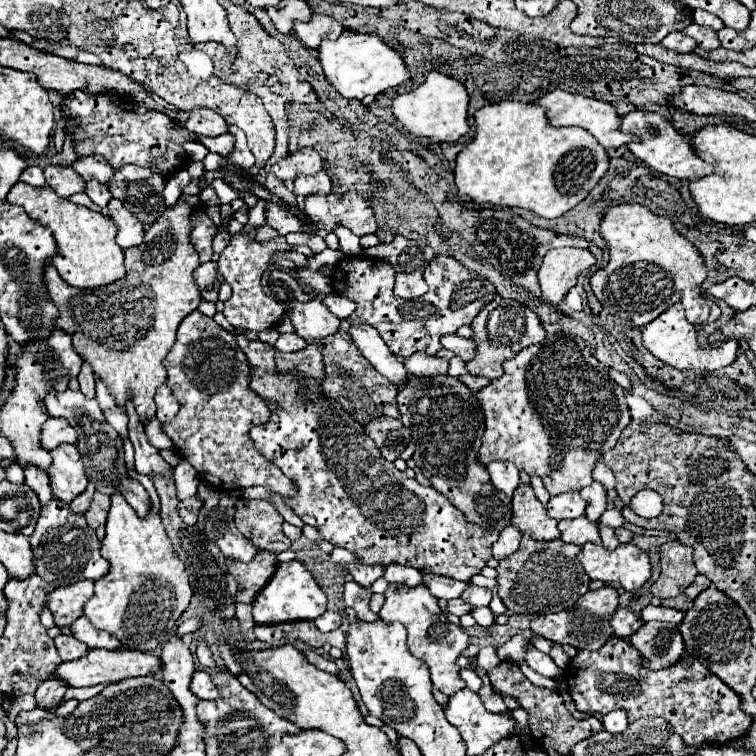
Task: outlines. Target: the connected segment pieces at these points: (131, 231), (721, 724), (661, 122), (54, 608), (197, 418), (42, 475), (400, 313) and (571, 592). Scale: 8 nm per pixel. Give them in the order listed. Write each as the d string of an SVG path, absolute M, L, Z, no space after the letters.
M111 198L109 204L107 204L107 208L109 208L111 218L119 226L117 244L121 248L131 248L131 246L137 246L139 242L143 242L143 236L145 236L143 224L135 216L131 216L131 212L117 198Z
M611 638L603 648L593 652L581 650L565 668L563 678L579 712L607 714L621 708L627 712L629 722L643 716L661 716L671 722L687 746L723 746L745 736L753 724L753 716L741 710L739 696L699 660L683 656L675 668L651 672L639 668L639 652L623 638Z
M635 110L623 116L623 132L631 132L639 138L639 144L629 144L629 150L643 160L647 166L651 166L655 172L665 174L665 176L675 176L675 178L685 178L685 180L697 180L703 176L709 176L715 172L715 168L707 162L703 162L691 148L689 142L685 142L683 134L679 134L671 120L657 112L649 110Z
M81 580L67 588L57 588L51 592L49 610L57 626L71 626L79 616L83 616L85 602L93 596L93 580Z
M195 310L183 318L177 340L165 356L163 366L167 368L167 384L179 400L181 410L161 428L173 440L175 450L205 482L219 490L269 486L287 498L297 494L293 480L267 462L249 438L249 430L257 424L265 424L271 412L267 404L247 388L251 368L247 356L235 342L235 334Z
M31 464L23 466L23 472L25 472L25 484L29 484L37 492L41 506L47 506L47 502L53 498L51 486L49 486L49 474L41 468L31 466Z
M347 256L337 268L335 288L339 294L357 302L357 310L347 318L351 324L373 326L389 350L395 356L411 356L413 352L437 354L441 346L441 336L455 334L463 324L471 324L473 318L495 298L495 286L483 276L469 272L453 256L435 256L427 266L425 280L429 282L429 292L415 300L403 300L393 294L395 270L385 260L375 260L367 256Z
M523 534L519 548L501 558L497 566L497 582L499 582L499 598L515 614L531 614L541 616L549 612L569 610L587 590L589 576L577 560L579 546L565 544L563 540L539 542L533 540L531 534Z

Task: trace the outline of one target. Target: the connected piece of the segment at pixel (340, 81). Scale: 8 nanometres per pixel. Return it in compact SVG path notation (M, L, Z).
M345 30L337 40L323 40L323 44L319 46L319 54L327 80L331 80L337 92L345 98L363 100L367 94L377 96L389 88L403 84L409 78L405 62L399 56L399 52L395 52L375 34Z

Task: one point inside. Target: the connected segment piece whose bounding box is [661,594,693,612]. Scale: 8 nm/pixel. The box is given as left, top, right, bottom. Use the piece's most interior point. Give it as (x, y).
(681, 602)

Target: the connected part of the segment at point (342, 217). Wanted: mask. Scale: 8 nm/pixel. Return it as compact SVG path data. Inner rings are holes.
M357 192L307 196L303 210L323 232L335 230L337 224L347 226L357 236L373 234L377 230L371 204Z

